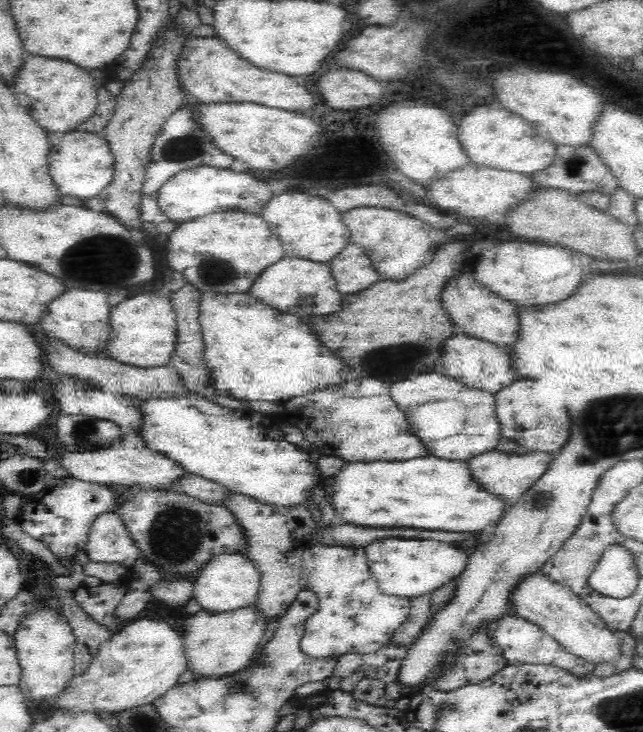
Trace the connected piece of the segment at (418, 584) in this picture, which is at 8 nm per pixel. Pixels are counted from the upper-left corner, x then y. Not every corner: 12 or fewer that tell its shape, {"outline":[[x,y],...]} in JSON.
{"outline":[[382,538],[364,546],[386,595],[457,580],[468,562],[450,544]]}

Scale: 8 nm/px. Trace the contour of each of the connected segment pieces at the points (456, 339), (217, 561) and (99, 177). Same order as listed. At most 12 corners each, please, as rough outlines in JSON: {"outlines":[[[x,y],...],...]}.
{"outlines":[[[471,336],[442,342],[444,374],[498,392],[514,382],[506,346]],[[236,552],[200,569],[193,598],[219,615],[254,606],[258,571]],[[102,135],[51,143],[50,179],[64,200],[97,196],[114,160]]]}

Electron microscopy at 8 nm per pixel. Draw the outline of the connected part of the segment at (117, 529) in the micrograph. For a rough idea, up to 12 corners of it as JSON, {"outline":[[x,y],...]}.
{"outline":[[117,512],[98,515],[86,549],[92,562],[128,569],[143,556]]}

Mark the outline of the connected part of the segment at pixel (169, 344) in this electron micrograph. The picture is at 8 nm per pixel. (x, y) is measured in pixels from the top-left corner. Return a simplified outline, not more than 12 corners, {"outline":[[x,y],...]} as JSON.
{"outline":[[168,298],[110,310],[101,354],[136,368],[168,364],[175,320]]}

